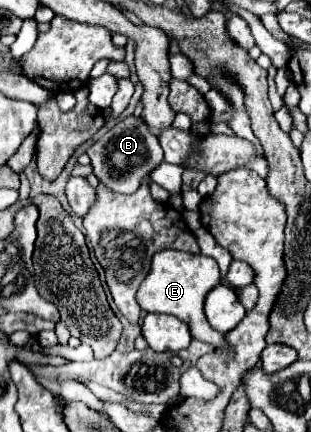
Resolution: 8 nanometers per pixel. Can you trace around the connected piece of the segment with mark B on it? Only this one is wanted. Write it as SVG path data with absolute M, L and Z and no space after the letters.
M131 114L109 128L93 146L89 146L87 156L91 158L93 174L101 184L119 194L133 194L137 192L141 182L149 178L149 174L163 162L163 148L159 144L159 138L147 128L145 120Z

